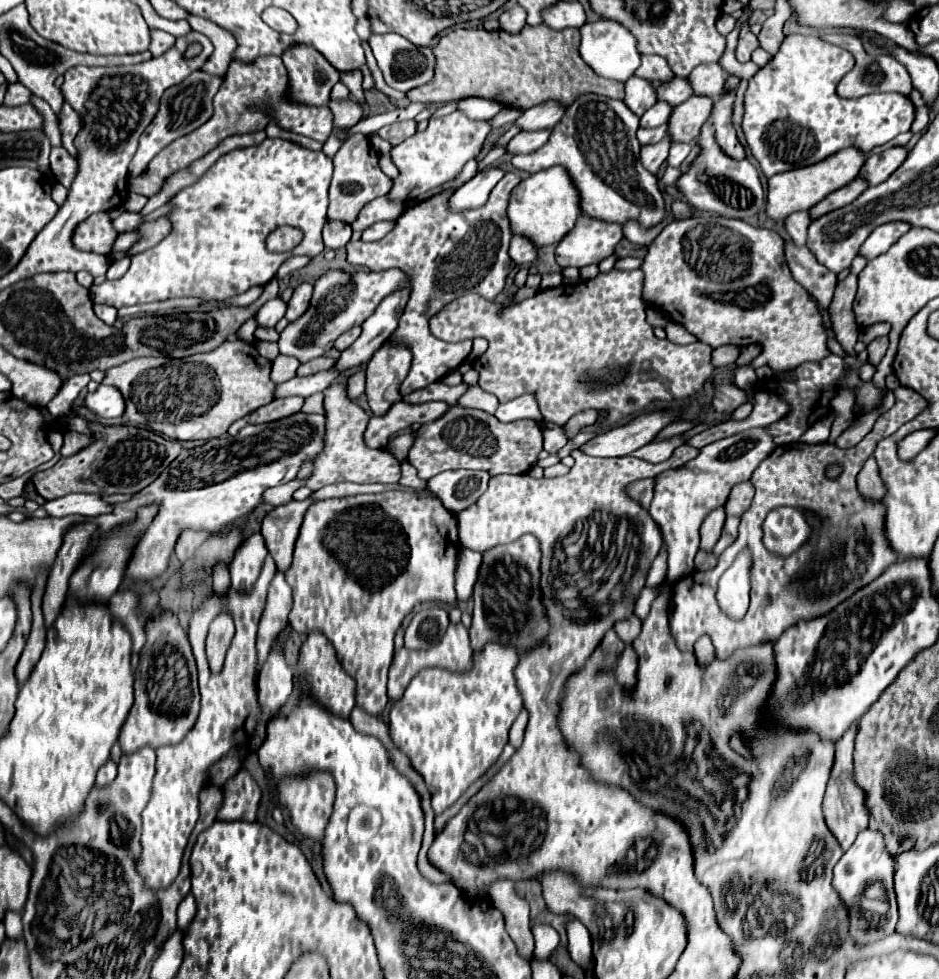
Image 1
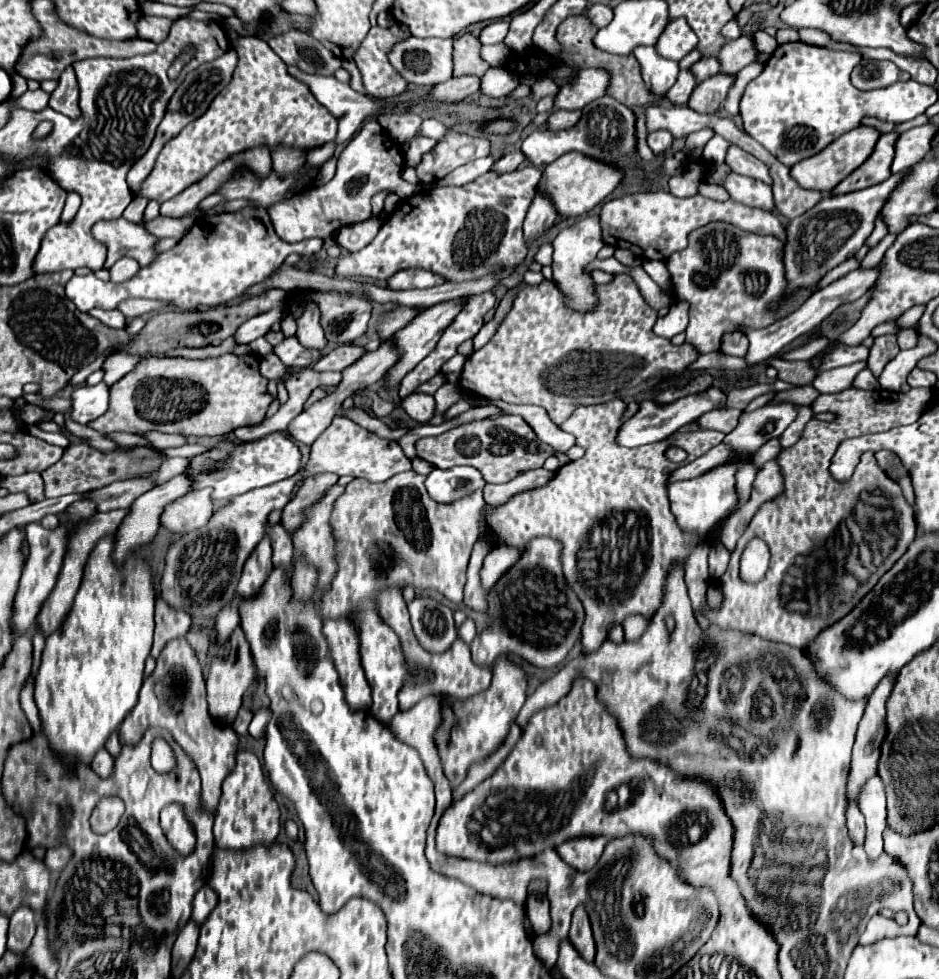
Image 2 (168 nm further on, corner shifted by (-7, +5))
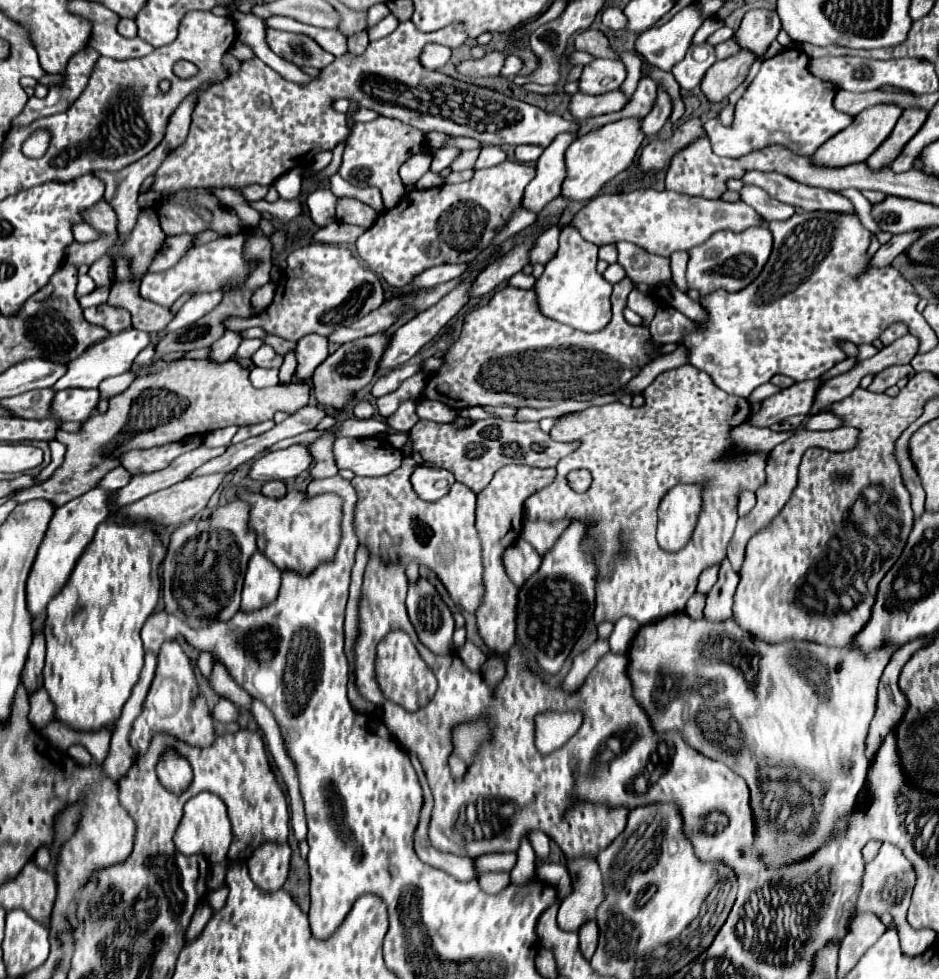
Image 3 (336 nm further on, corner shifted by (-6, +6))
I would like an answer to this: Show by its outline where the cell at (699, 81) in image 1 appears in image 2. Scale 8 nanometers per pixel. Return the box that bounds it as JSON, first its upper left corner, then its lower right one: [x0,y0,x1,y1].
[718,34,756,76]

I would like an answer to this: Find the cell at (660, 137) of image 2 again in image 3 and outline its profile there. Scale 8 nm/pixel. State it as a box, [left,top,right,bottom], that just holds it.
[643,87,671,137]

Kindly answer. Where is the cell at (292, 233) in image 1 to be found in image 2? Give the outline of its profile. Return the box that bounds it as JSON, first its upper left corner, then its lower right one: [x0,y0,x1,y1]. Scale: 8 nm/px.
[270,120,419,242]

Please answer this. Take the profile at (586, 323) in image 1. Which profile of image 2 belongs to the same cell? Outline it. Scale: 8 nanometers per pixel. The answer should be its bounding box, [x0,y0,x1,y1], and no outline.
[460,274,700,424]

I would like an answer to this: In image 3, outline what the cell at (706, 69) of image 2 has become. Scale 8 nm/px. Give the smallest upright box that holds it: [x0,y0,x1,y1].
[715,37,739,59]

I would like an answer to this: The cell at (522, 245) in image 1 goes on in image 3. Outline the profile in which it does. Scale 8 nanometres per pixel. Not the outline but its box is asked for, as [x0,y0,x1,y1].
[523,133,577,213]

